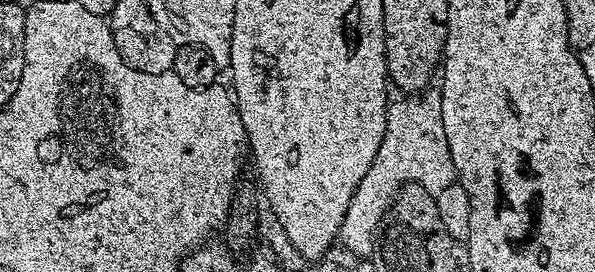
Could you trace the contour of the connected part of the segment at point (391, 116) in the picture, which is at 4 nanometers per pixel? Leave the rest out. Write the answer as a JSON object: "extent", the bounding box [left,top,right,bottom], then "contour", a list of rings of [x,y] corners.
{"extent":[339,92,446,256],"contour":[[[421,92],[397,97],[397,102],[396,99],[389,101],[386,132],[382,136],[382,144],[378,144],[378,156],[374,156],[374,164],[370,164],[366,176],[362,176],[362,184],[358,184],[350,200],[350,208],[346,208],[346,216],[340,229],[339,241],[342,246],[344,242],[346,249],[358,254],[356,256],[373,253],[382,219],[396,199],[400,187],[408,183],[410,170],[424,168],[424,146],[446,144],[446,128],[442,124],[442,100],[436,94],[432,98],[429,96],[429,93]]]}

